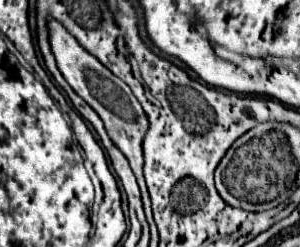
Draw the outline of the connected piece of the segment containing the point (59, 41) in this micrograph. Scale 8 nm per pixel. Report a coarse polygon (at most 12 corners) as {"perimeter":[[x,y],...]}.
{"perimeter":[[47,16],[67,84],[101,116],[135,176],[147,116],[131,88]]}

